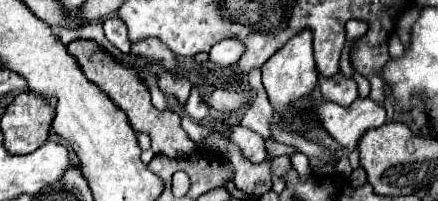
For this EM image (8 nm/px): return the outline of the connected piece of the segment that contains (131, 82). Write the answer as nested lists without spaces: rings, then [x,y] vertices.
[[[73,40],[73,42],[69,42],[67,50],[69,50],[69,54],[73,54],[77,58],[77,62],[83,68],[85,76],[91,82],[95,82],[127,114],[133,130],[135,132],[149,132],[149,136],[151,136],[151,148],[153,148],[155,154],[163,154],[163,156],[169,156],[169,158],[185,158],[187,154],[195,154],[197,144],[181,128],[179,116],[175,112],[171,112],[171,110],[159,112],[151,104],[149,90],[139,80],[139,76],[135,74],[135,70],[129,70],[129,68],[121,66],[119,62],[115,62],[93,40]]]

